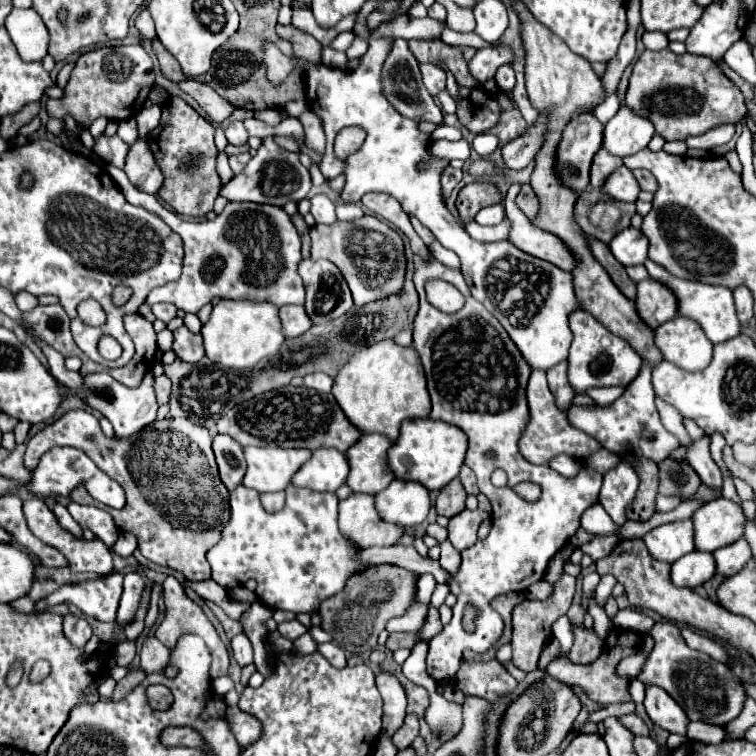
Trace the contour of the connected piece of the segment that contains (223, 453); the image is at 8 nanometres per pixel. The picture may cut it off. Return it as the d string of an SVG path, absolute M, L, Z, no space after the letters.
M214 436L214 454L220 470L220 478L228 490L234 490L244 474L246 474L246 460L244 460L244 448L234 442L230 436Z

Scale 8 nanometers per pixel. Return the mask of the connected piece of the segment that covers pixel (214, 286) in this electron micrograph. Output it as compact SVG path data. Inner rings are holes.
M108 164L106 172L130 204L158 214L158 218L162 218L184 242L182 276L176 282L154 288L148 294L146 304L152 306L156 302L168 302L192 314L196 314L212 298L266 300L276 306L304 304L304 284L298 276L298 262L302 258L300 236L282 208L254 202L232 202L226 204L214 220L180 220L174 212L156 202L156 196L144 194L132 186L122 169ZM220 258L224 262L222 270Z

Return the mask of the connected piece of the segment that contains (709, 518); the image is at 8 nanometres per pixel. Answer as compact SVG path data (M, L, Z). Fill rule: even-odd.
M726 498L706 502L700 510L696 510L692 520L696 550L704 552L714 552L736 542L744 534L746 524L742 506Z

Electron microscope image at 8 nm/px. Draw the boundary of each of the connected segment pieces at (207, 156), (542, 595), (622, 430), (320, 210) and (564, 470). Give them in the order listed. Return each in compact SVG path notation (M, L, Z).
M172 96L162 108L160 124L150 132L148 144L164 174L164 184L158 190L158 196L182 216L206 216L212 210L214 200L222 188L220 176L216 172L218 150L214 146L214 126L182 98Z
M540 580L526 590L526 598L529 600L545 600L553 591L554 586L548 584L545 580Z
M648 362L642 364L642 372L638 374L638 378L626 388L626 392L614 404L596 406L596 408L572 406L568 414L570 414L568 416L570 424L594 436L610 452L620 452L624 448L630 448L630 450L638 450L638 458L650 458L654 462L660 462L672 450L680 448L680 440L674 434L670 434L660 422L660 416L654 404L654 388L650 382Z
M316 194L312 196L312 208L310 208L312 216L316 218L316 222L320 224L332 224L336 220L336 212L334 212L334 204L328 196L324 194Z
M558 454L558 456L550 458L550 466L552 466L556 472L560 472L562 476L566 476L566 478L576 476L578 470L580 470L580 464L578 464L572 456L568 456L568 454Z

